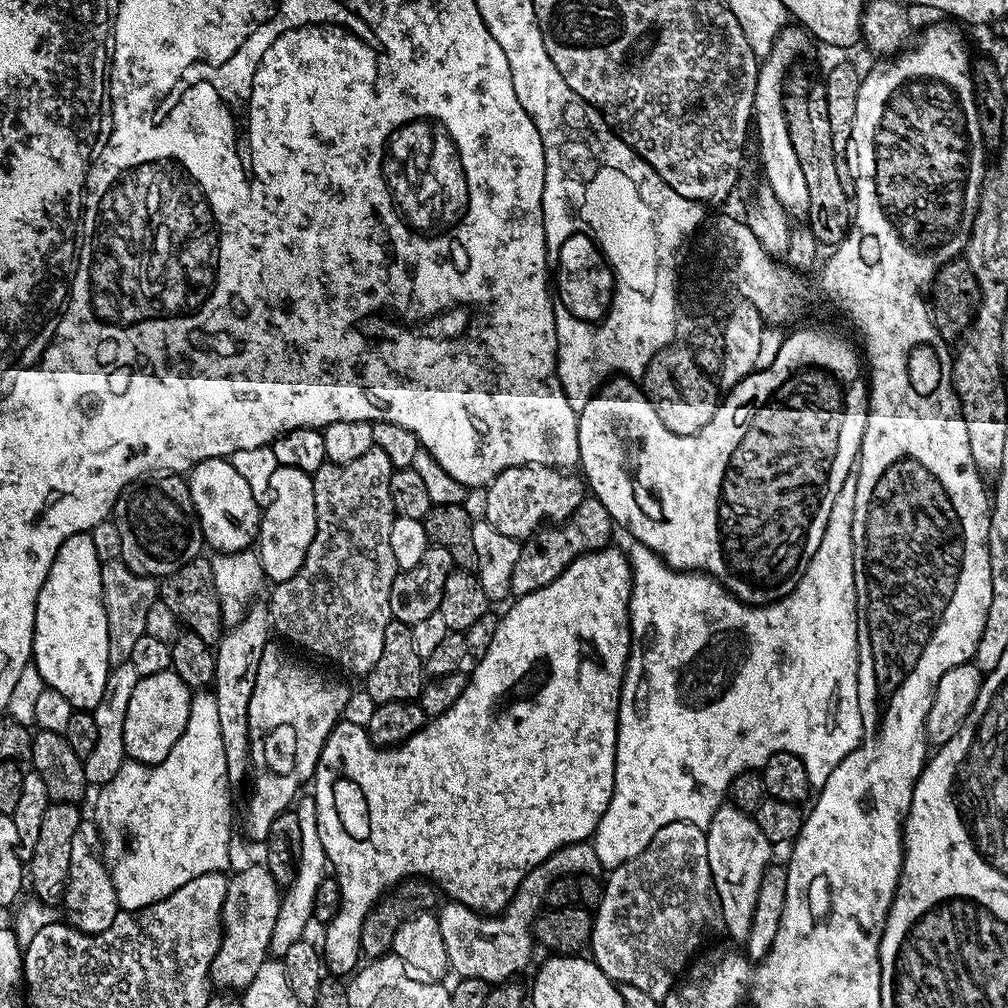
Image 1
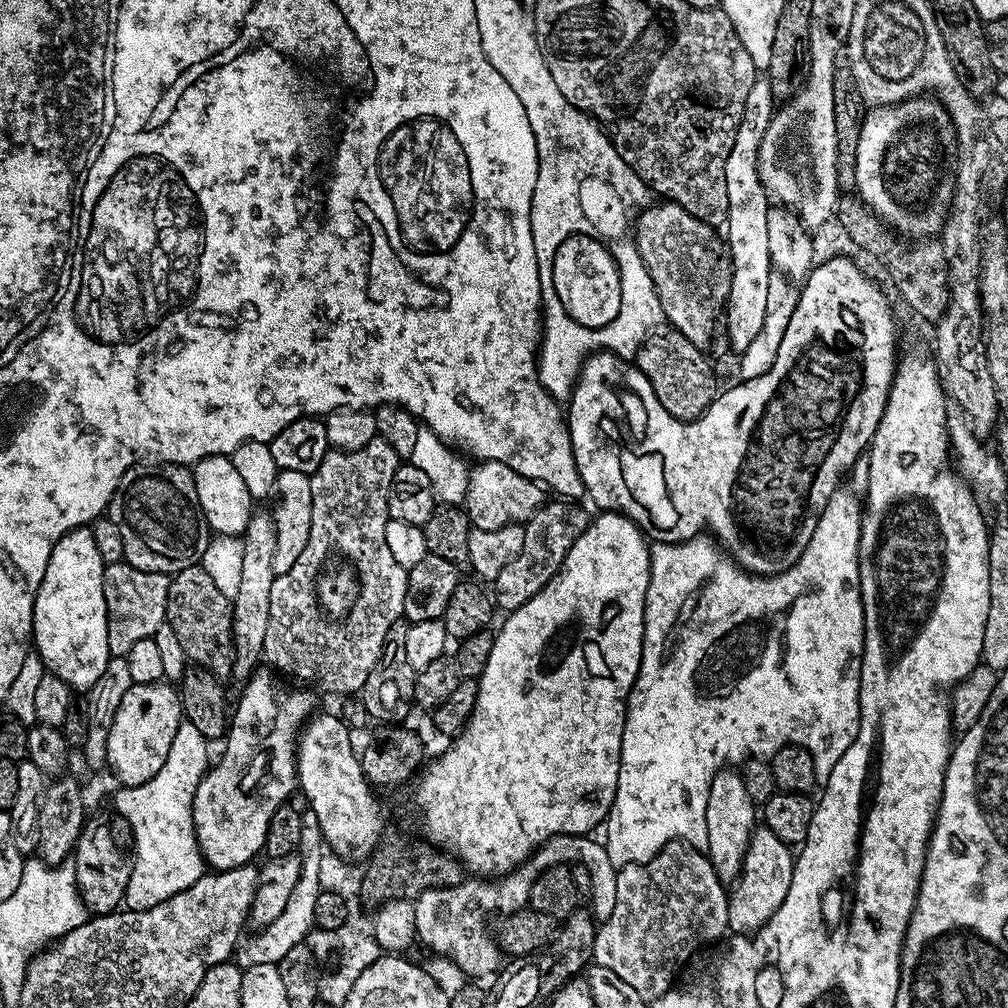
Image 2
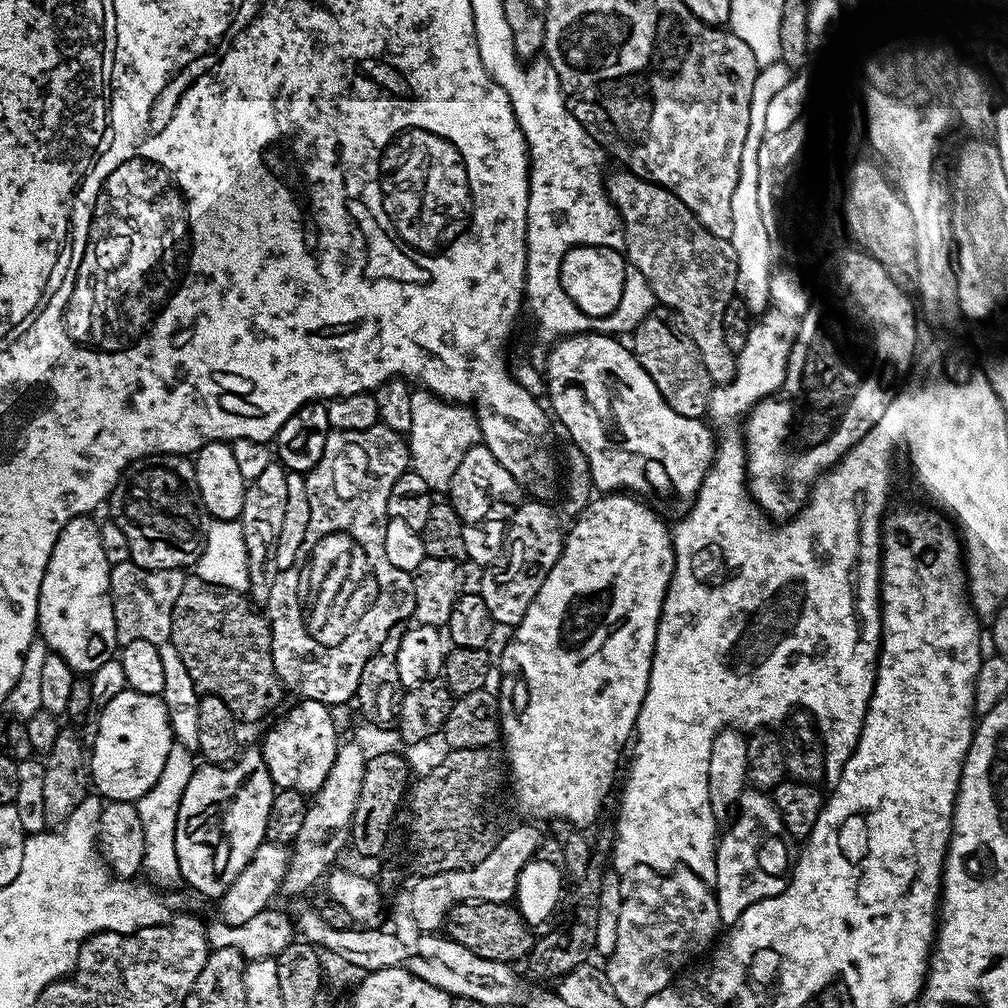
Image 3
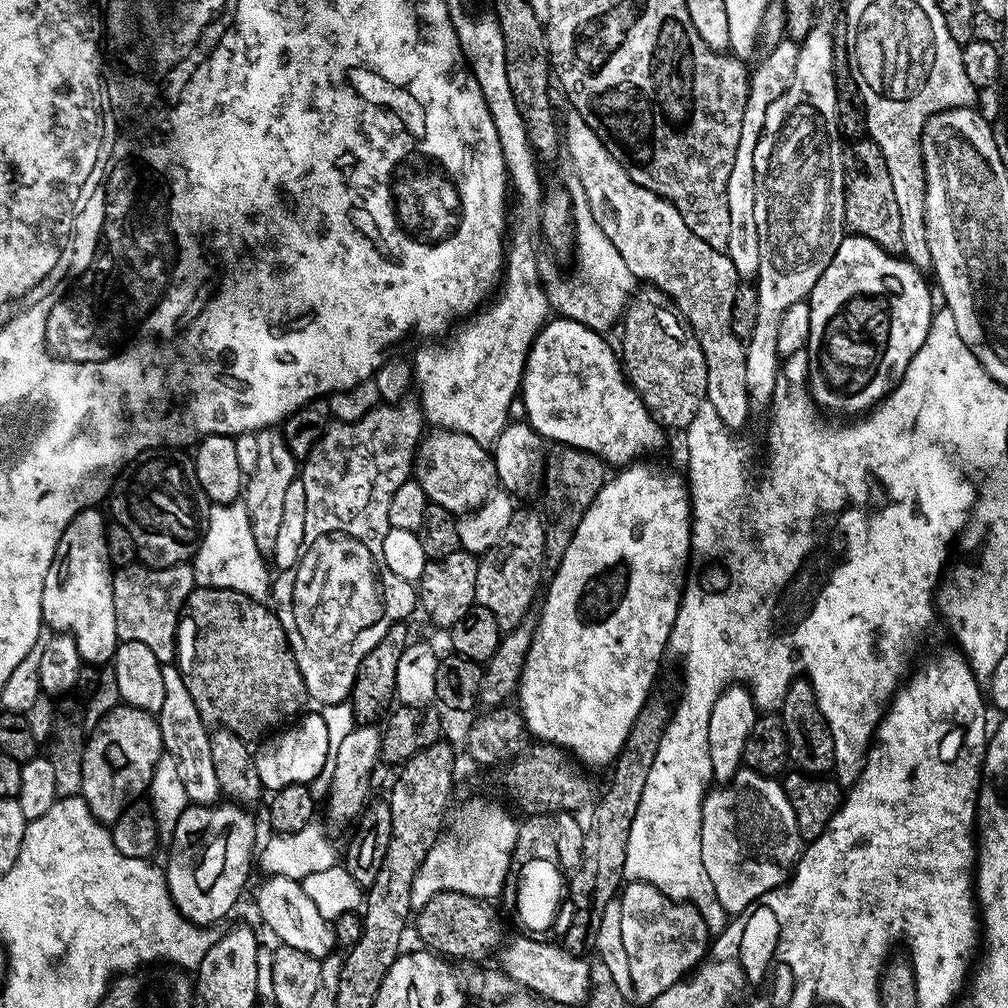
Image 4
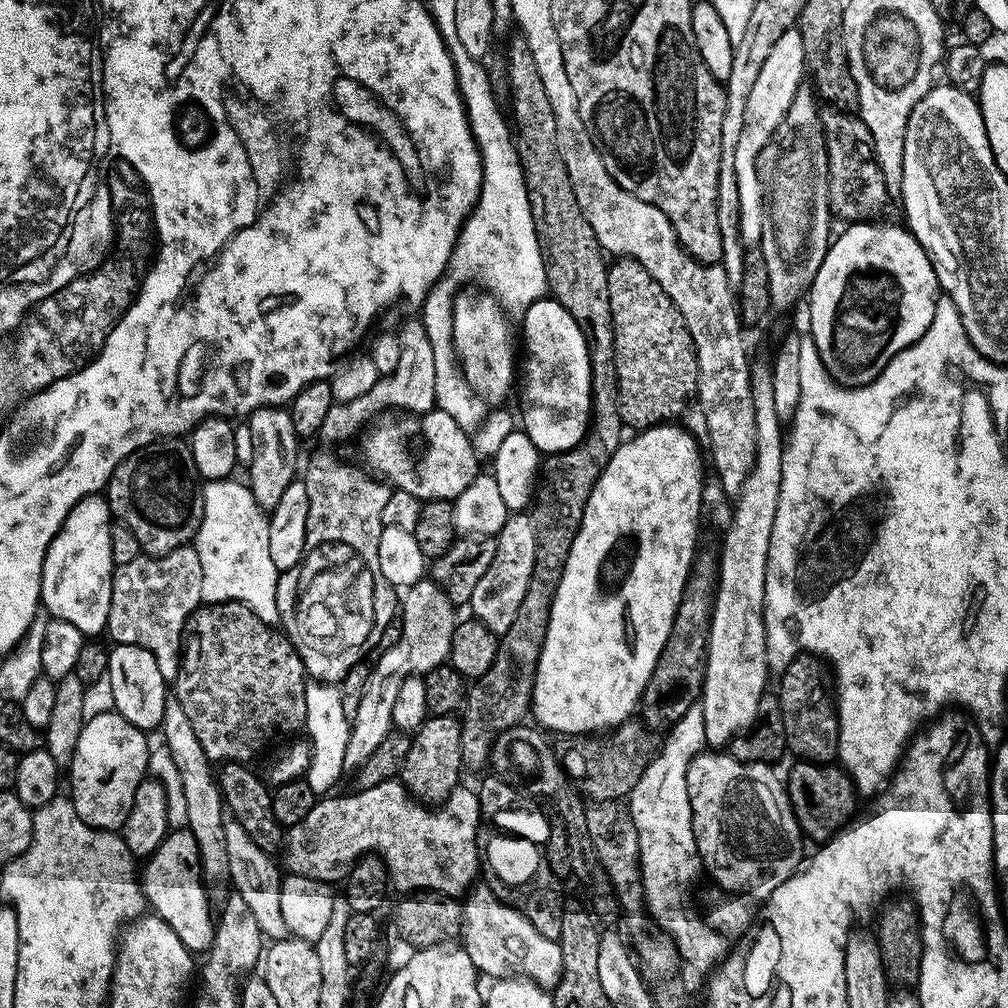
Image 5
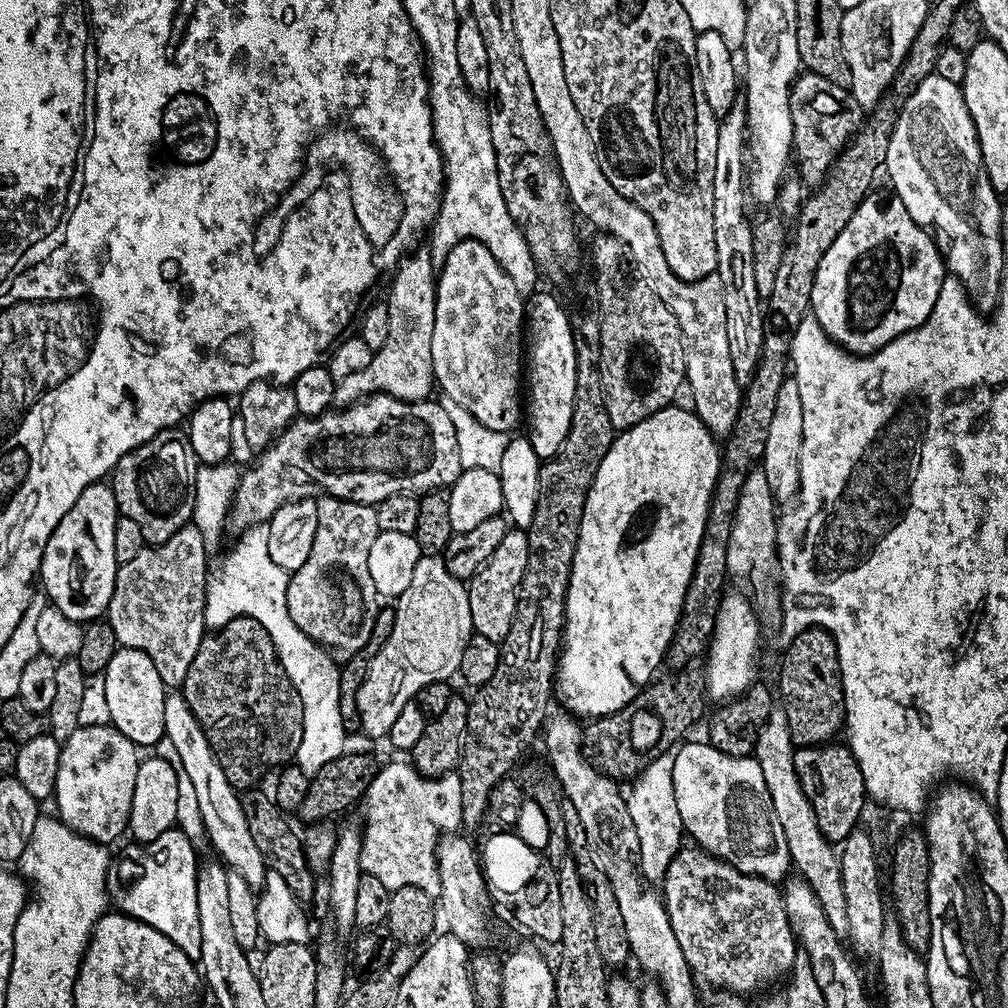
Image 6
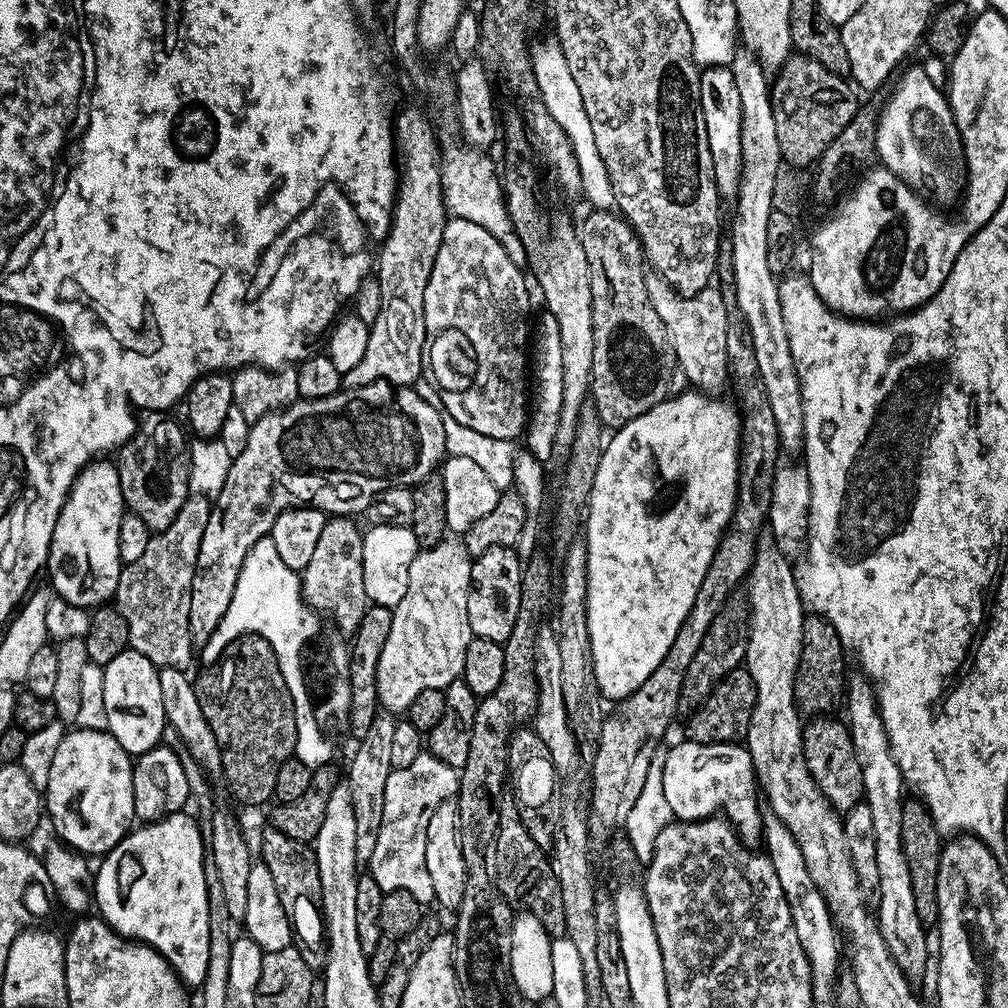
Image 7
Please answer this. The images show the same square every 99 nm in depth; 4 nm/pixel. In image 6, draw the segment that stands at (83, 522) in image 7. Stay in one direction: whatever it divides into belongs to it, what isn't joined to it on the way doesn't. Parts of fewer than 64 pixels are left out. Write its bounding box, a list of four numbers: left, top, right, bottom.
[38,482,118,622]

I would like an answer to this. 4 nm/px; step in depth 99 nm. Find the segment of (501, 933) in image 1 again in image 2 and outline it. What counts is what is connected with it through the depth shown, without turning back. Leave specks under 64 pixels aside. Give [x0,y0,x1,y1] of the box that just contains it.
[414,834,618,977]

